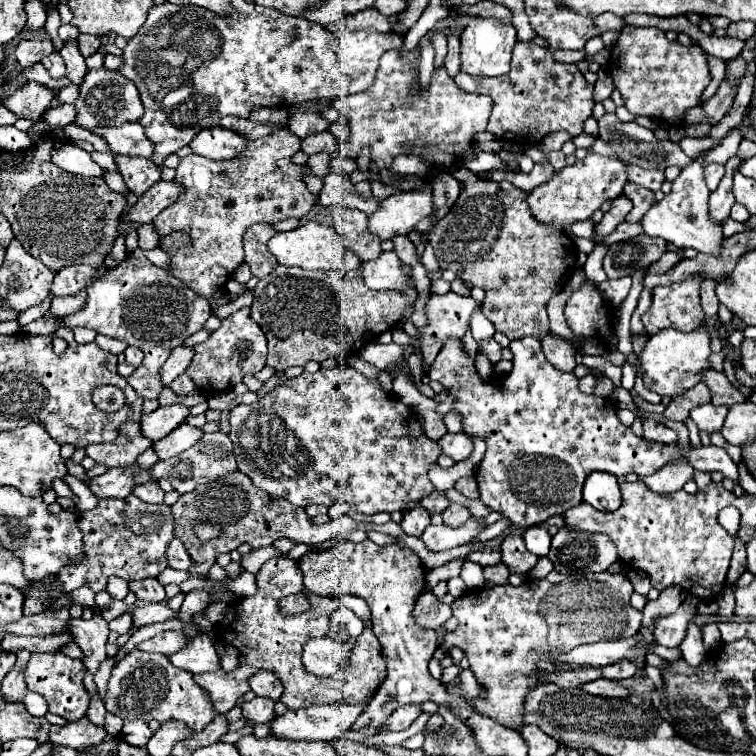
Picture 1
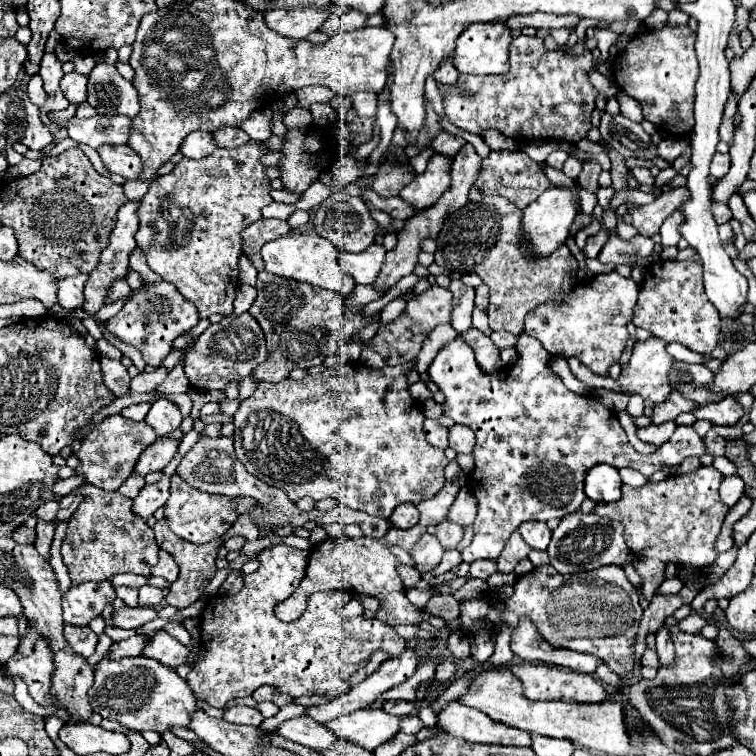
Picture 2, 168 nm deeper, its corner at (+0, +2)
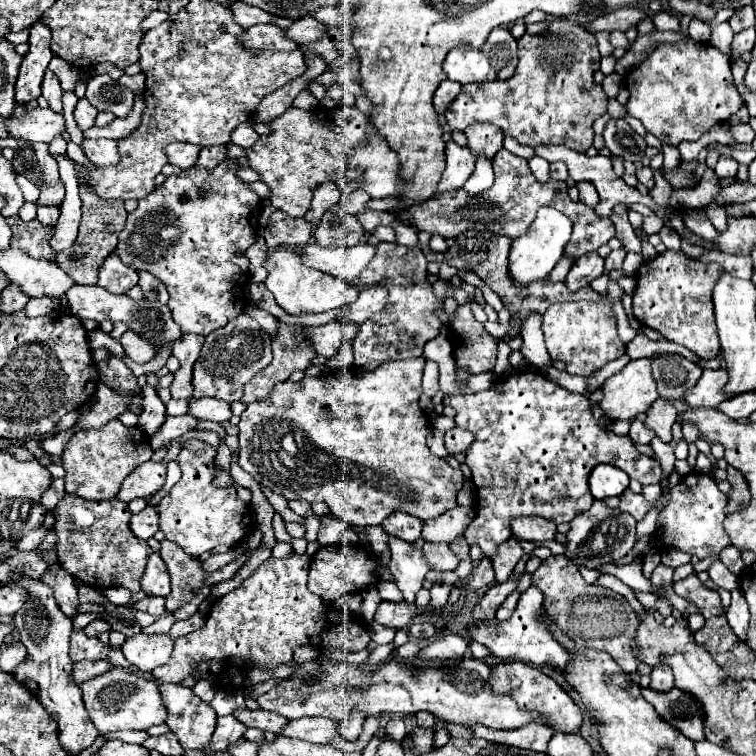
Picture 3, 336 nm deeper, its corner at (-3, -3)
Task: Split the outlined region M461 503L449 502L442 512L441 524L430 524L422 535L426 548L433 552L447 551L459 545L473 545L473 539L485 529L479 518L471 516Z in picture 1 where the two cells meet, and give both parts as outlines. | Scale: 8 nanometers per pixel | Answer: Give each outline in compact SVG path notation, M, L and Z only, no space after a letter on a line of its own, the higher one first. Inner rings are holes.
M449 502L449 506L442 512L442 523L450 525L450 527L461 526L468 521L471 513L469 509L461 503Z
M470 516L468 521L461 526L430 524L422 535L426 548L433 552L447 551L459 547L459 545L473 545L473 539L485 529L485 525L479 523L479 518Z

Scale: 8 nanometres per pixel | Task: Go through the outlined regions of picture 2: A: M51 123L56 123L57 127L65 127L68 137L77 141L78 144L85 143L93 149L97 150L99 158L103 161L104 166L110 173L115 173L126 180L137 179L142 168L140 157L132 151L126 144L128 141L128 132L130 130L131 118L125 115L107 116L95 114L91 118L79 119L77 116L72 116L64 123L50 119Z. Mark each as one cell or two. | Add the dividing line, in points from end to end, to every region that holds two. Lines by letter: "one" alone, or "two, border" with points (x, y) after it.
A: two, border (125, 144), (104, 143), (97, 149)

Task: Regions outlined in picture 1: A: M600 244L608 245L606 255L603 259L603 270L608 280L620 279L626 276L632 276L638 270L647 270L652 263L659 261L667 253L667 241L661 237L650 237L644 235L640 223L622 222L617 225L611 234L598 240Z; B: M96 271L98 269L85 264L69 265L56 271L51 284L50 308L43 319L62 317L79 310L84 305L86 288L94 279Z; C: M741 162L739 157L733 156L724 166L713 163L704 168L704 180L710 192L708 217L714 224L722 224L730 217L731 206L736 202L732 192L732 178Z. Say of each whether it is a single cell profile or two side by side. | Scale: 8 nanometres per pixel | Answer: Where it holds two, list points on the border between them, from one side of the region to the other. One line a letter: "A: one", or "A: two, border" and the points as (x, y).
A: two, border (642, 234), (639, 233), (631, 238), (618, 240), (608, 246)
B: two, border (85, 288), (71, 295), (52, 296)
C: two, border (724, 165), (725, 170), (718, 185), (710, 192)

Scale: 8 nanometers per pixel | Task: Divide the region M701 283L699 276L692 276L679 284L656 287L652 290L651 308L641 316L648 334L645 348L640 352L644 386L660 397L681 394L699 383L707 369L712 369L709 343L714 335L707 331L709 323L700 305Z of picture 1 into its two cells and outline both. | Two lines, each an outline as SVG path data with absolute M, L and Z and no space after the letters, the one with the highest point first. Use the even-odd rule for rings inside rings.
M692 276L679 284L652 290L651 308L641 316L648 336L668 328L689 332L706 323L707 318L700 305L701 283L699 276Z
M706 322L689 332L668 328L648 336L645 348L640 352L645 388L658 393L660 397L673 398L674 394L681 394L701 381L703 373L712 369L712 351L709 343L714 335L707 331L708 324Z

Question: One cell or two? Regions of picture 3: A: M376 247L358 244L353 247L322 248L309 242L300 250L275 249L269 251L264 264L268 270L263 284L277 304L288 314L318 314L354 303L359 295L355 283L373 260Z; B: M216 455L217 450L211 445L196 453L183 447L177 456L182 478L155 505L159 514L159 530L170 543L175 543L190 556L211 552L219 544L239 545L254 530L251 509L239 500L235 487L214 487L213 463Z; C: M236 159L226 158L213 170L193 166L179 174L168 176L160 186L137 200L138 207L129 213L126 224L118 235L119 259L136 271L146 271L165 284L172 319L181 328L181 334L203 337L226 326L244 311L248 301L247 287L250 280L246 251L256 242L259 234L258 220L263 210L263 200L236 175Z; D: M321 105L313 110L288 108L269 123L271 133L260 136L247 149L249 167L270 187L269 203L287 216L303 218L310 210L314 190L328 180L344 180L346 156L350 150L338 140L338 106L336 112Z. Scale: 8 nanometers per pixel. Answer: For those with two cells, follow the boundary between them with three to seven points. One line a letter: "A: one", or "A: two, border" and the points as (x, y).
A: two, border (300, 250), (302, 261), (307, 266), (314, 267), (353, 284)
B: one
C: one
D: one

